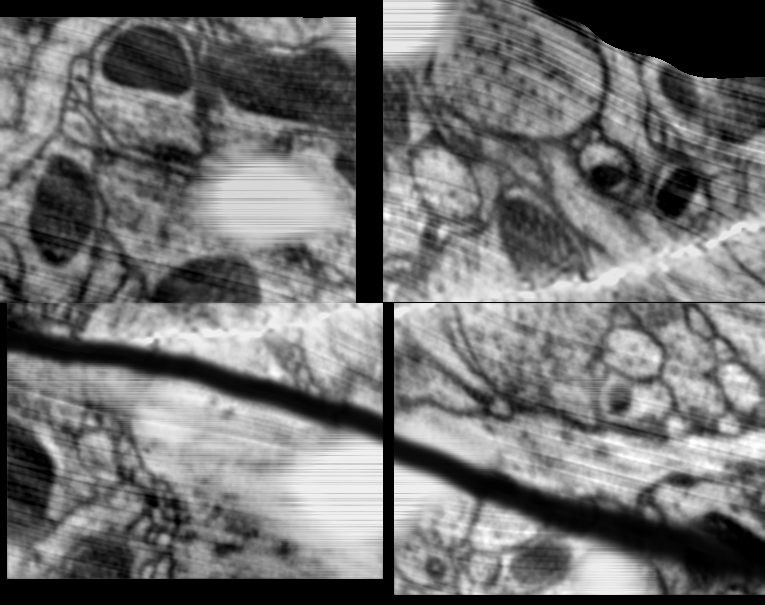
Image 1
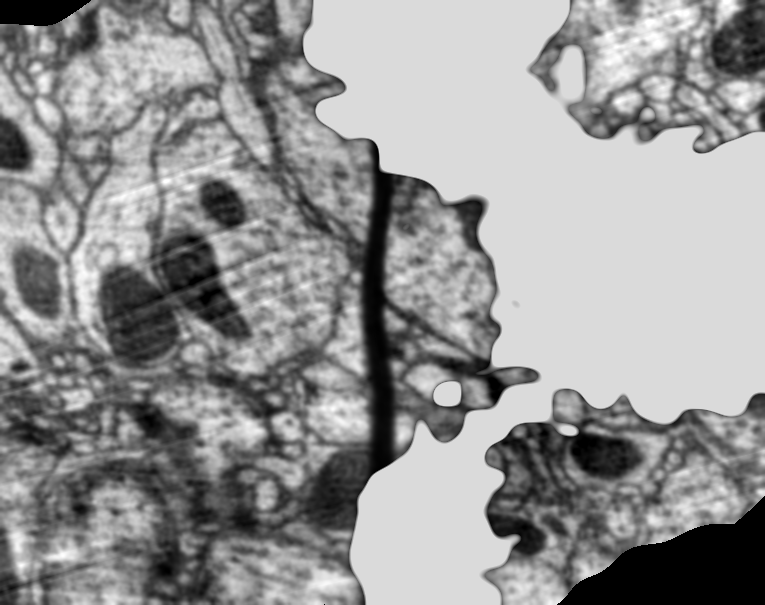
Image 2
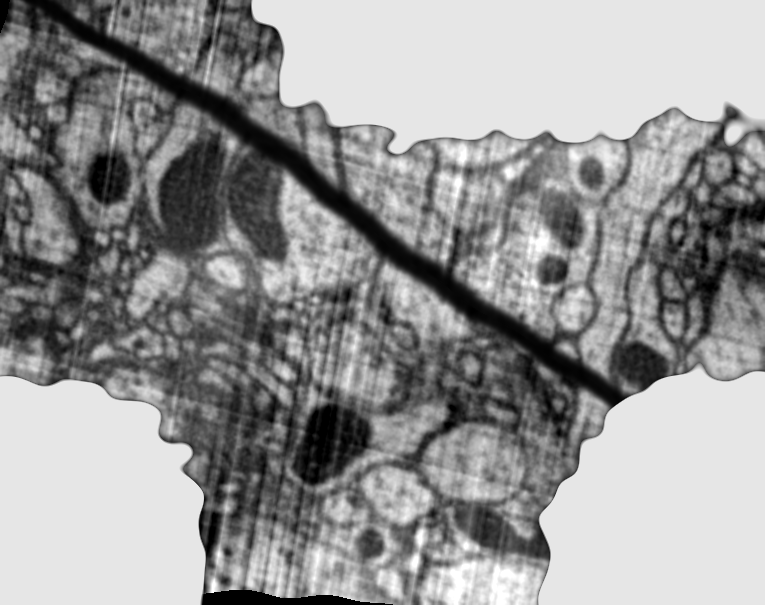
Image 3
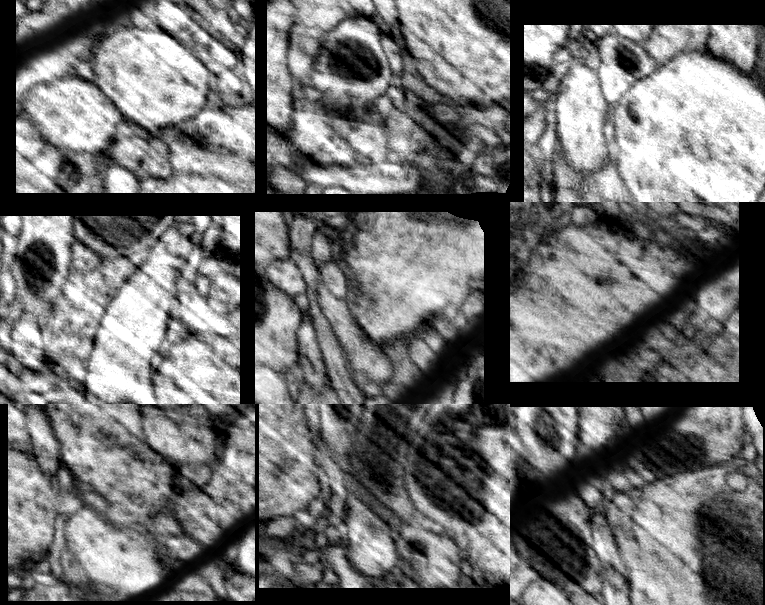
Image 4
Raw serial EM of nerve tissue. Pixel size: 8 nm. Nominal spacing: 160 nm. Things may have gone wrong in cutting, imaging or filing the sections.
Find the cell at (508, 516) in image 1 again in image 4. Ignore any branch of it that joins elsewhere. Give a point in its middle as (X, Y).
(72, 115)

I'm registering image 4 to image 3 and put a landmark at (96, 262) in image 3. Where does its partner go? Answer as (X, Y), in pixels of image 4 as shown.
(288, 543)

